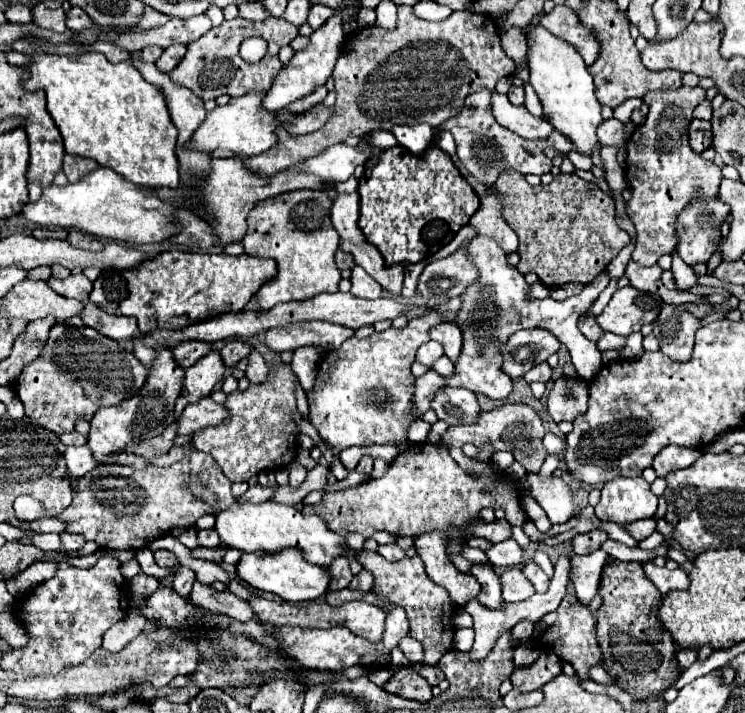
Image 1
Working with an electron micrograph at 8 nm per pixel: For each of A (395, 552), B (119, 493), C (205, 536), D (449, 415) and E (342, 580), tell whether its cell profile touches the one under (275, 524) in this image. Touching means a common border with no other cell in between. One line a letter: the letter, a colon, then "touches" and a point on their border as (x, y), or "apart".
A: apart
B: touches (210, 490)
C: touches (219, 536)
D: apart
E: touches (337, 556)

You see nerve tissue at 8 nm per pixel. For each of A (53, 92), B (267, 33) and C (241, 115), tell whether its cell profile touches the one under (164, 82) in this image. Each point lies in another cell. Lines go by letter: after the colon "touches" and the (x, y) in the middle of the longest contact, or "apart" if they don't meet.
A: touches (160, 94)
B: touches (185, 87)
C: touches (195, 130)

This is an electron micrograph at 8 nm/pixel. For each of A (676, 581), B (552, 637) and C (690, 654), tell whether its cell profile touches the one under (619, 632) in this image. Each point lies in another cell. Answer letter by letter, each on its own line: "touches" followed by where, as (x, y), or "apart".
A: touches (650, 579)
B: touches (597, 640)
C: touches (677, 661)

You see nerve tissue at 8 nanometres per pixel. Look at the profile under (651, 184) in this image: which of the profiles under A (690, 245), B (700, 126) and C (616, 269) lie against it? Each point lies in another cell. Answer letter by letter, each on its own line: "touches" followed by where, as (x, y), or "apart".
A: touches (683, 210)
B: touches (688, 140)
C: touches (634, 248)

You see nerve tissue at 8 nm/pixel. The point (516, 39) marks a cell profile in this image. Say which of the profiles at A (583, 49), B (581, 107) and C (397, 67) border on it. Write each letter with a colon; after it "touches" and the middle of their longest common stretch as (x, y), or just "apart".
A: apart
B: touches (527, 45)
C: touches (505, 51)

